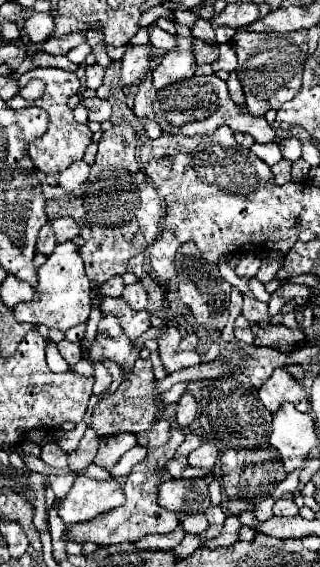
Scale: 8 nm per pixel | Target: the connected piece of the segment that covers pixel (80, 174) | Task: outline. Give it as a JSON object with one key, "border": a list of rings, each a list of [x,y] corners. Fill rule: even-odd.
{"border":[[[75,161],[75,165],[69,165],[63,173],[59,173],[57,181],[59,187],[63,187],[65,191],[75,191],[81,187],[87,175],[89,175],[89,165],[85,161]]]}

